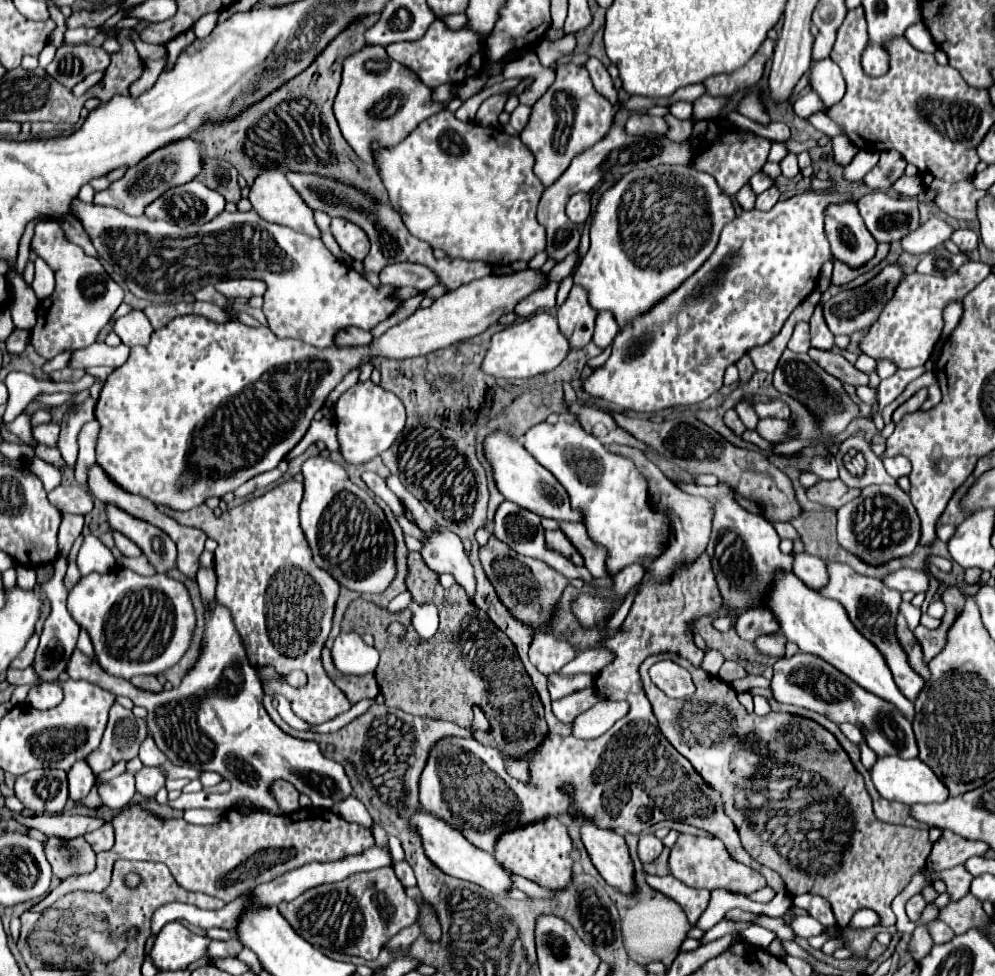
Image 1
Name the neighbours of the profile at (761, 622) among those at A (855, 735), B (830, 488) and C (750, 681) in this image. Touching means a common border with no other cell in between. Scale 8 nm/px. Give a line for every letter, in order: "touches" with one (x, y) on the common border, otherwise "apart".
A: apart
B: apart
C: apart

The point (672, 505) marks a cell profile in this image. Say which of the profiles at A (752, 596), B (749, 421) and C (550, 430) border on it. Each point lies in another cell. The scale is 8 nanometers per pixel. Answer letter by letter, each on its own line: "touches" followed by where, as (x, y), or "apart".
A: touches (711, 519)
B: apart
C: touches (647, 495)

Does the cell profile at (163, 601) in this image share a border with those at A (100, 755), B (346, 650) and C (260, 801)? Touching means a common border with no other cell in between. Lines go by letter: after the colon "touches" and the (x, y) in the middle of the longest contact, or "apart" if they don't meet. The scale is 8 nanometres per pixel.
A: apart
B: apart
C: touches (111, 674)

